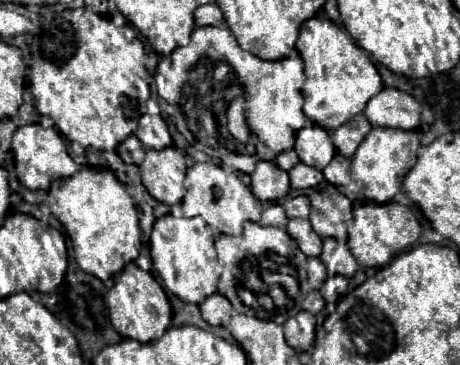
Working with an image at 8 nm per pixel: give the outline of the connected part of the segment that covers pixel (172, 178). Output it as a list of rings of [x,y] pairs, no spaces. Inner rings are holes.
[[[165,147],[163,151],[147,149],[145,159],[139,165],[141,183],[161,203],[175,205],[183,201],[183,177],[185,177],[185,157],[175,149]]]

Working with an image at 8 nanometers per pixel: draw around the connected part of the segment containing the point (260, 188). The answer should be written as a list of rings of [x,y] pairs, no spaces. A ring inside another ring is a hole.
[[[269,161],[257,163],[251,187],[253,187],[253,195],[261,203],[279,199],[281,195],[285,195],[289,191],[289,185],[291,185],[291,179],[289,179],[287,171],[279,169],[275,163],[269,163]]]

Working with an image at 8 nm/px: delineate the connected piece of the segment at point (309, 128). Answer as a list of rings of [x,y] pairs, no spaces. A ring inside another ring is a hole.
[[[305,125],[297,133],[297,143],[293,151],[297,153],[301,163],[307,163],[309,167],[315,167],[317,171],[327,167],[331,159],[335,157],[335,147],[329,143],[325,131],[315,125]]]

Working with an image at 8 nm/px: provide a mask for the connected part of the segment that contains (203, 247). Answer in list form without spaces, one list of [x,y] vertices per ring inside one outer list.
[[[175,215],[157,219],[151,233],[151,259],[165,289],[183,303],[201,303],[207,295],[217,293],[221,271],[213,249],[213,231],[203,219]]]

